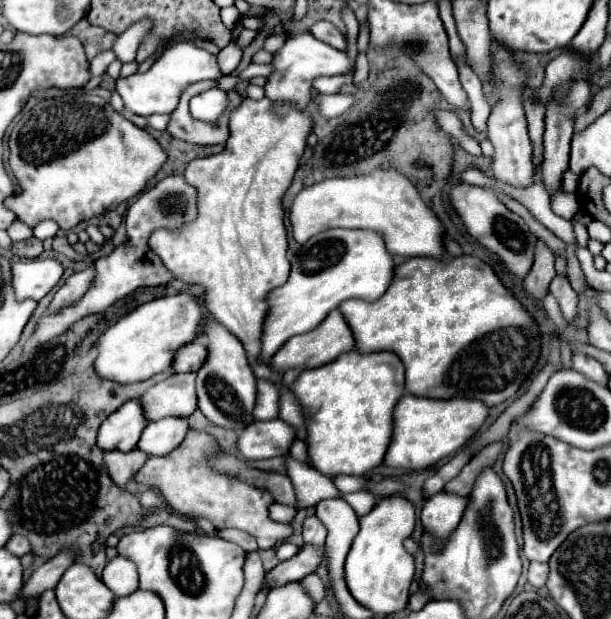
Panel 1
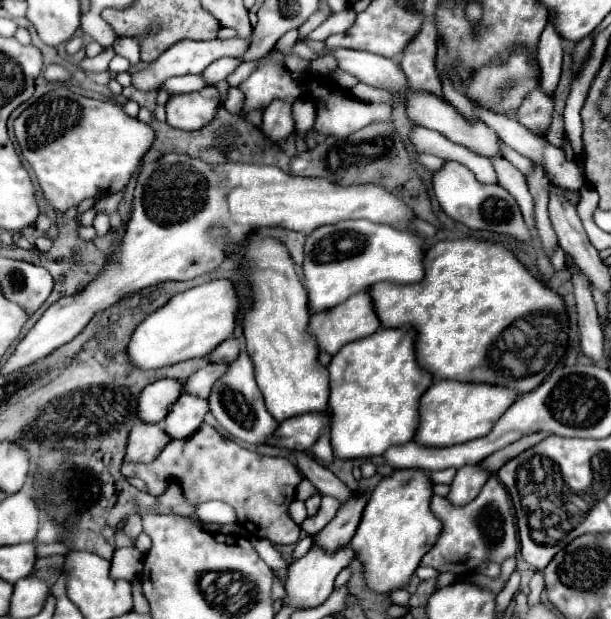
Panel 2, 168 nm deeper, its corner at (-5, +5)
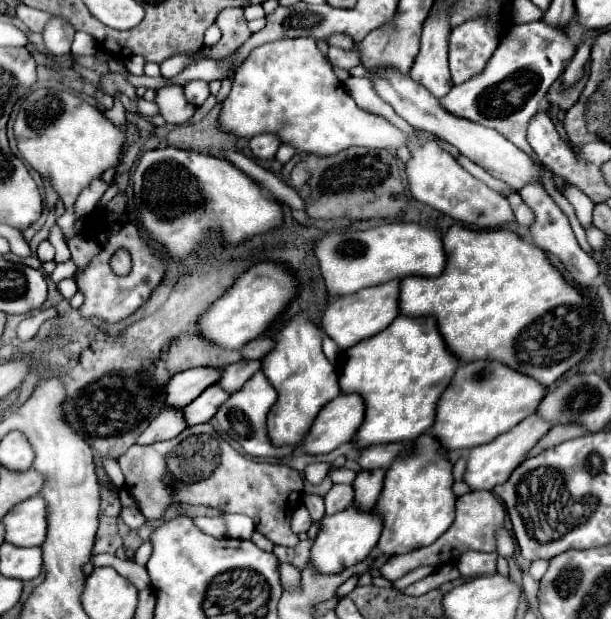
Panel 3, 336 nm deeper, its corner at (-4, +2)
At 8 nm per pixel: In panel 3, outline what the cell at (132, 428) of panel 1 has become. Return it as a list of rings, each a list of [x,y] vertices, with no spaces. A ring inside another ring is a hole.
[[[196,367],[196,369],[176,373],[166,383],[164,405],[172,409],[184,409],[206,387],[216,383],[216,375],[220,375],[220,369],[212,369],[212,367]]]

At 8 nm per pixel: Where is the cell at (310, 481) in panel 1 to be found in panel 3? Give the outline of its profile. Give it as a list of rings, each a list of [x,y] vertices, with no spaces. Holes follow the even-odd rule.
[[[348,507],[344,513],[336,513],[330,517],[326,515],[318,523],[320,523],[320,529],[310,549],[308,567],[320,575],[338,575],[340,571],[364,561],[368,553],[376,547],[380,531],[382,531],[382,519],[378,515],[374,515],[372,511],[360,513],[354,507]]]

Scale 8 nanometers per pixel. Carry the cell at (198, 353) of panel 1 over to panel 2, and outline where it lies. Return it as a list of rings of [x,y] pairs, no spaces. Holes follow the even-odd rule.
[[[229,338],[229,340],[221,342],[221,344],[209,354],[209,360],[211,360],[211,362],[225,362],[225,364],[229,364],[229,362],[237,360],[239,352],[241,352],[241,344],[239,344],[235,338]]]

